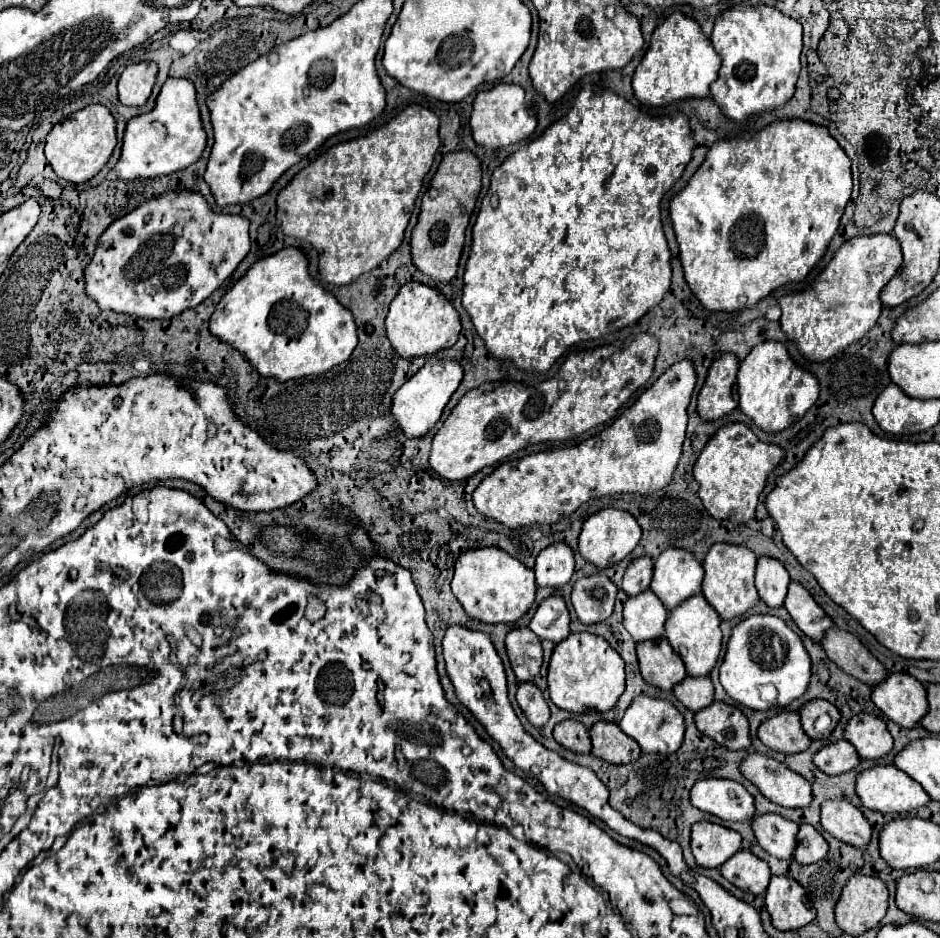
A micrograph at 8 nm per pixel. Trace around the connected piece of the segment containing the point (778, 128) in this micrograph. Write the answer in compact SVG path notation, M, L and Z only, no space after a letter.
M781 120L773 122L765 130L757 132L755 136L741 136L731 140L719 140L707 154L705 162L699 166L699 170L691 176L689 184L671 200L669 206L669 218L675 230L675 238L679 244L679 260L685 272L685 280L691 288L691 292L699 298L701 306L709 312L727 312L727 314L739 314L741 310L753 308L757 302L767 298L773 290L797 284L807 278L807 274L813 270L813 266L823 258L827 252L829 242L833 240L835 232L839 230L841 216L845 212L845 206L851 198L851 158L843 152L843 148L837 144L837 140L827 132L827 128L805 122L805 120Z

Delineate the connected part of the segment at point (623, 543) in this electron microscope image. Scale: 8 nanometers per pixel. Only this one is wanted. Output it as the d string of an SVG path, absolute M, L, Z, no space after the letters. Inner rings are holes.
M607 508L607 510L595 512L593 516L589 516L583 522L583 528L579 534L579 554L587 562L591 562L603 570L603 568L615 566L625 556L629 556L635 550L635 546L639 544L639 540L641 540L641 528L637 524L637 520L629 512Z

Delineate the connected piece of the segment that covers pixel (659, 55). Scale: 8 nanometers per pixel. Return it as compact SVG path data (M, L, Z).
M673 12L655 28L649 50L633 74L633 90L643 106L667 106L687 98L707 98L711 82L719 76L719 66L721 60L699 24L681 12Z

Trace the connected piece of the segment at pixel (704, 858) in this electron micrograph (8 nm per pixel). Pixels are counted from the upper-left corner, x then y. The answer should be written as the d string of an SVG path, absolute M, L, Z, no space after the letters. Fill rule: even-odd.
M697 822L691 830L691 850L699 866L719 868L741 848L741 836L713 822Z

